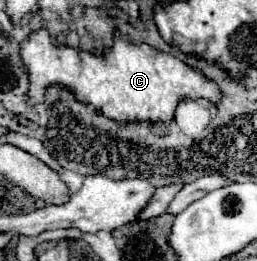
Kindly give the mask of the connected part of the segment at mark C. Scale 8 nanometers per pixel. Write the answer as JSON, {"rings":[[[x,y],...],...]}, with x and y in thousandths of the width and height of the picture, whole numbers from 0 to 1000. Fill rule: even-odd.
{"rings":[[[156,107],[93,146],[78,169],[78,222],[117,314],[117,398],[156,398],[179,337],[226,330],[272,345],[304,391],[358,406],[374,429],[397,429],[397,444],[459,475],[654,475],[677,452],[693,391],[708,383],[794,375],[840,406],[864,375],[856,330],[833,307],[809,307],[778,268],[716,245],[654,199],[591,184],[568,161],[529,169],[490,153],[459,123],[444,123],[444,161],[412,199],[358,207],[257,169],[226,176],[195,123]]]}

